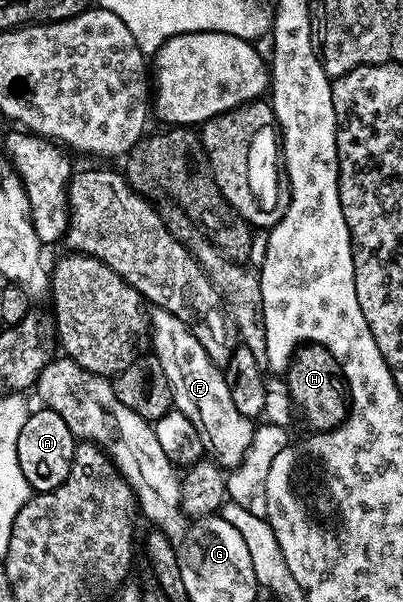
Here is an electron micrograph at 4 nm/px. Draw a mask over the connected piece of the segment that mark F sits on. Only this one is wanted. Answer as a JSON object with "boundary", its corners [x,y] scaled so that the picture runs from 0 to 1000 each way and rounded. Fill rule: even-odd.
{"boundary":[[[380,513],[372,522],[372,581],[385,588],[412,631],[422,631],[427,671],[452,683],[496,714],[509,749],[531,752],[533,766],[576,777],[603,759],[623,734],[630,713],[628,696],[600,691],[581,678],[571,645],[556,630],[548,610],[533,608],[501,571],[476,556],[462,538],[409,515]],[[377,568],[377,575],[375,575]]]}

